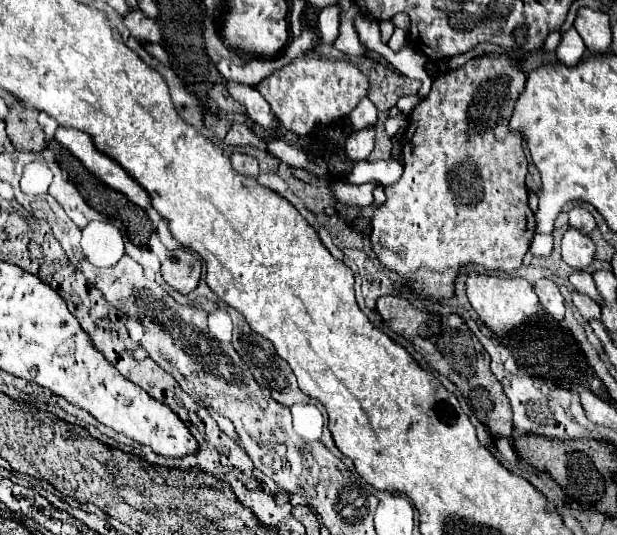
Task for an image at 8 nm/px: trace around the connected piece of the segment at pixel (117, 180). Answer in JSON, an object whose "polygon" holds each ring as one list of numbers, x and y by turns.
{"polygon":[[60,126,54,139,64,149,68,149,92,175,96,175,110,189,126,195,134,205,138,205,142,209,150,209,148,193,142,187,138,187,138,183,126,171,122,171,120,165,116,165,110,157,100,153,94,147,94,141,90,135,76,131,76,129,64,129]]}

